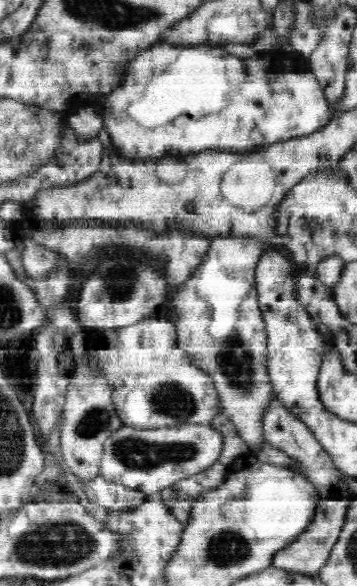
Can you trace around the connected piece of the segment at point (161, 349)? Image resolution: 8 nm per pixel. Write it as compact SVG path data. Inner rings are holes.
M153 315L119 329L98 329L100 342L87 349L88 368L91 365L96 379L104 379L110 391L112 403L123 426L139 429L157 429L160 427L177 428L181 424L213 423L222 413L221 398L213 385L213 380L199 366L195 366L186 352L179 349L175 326L164 316Z

